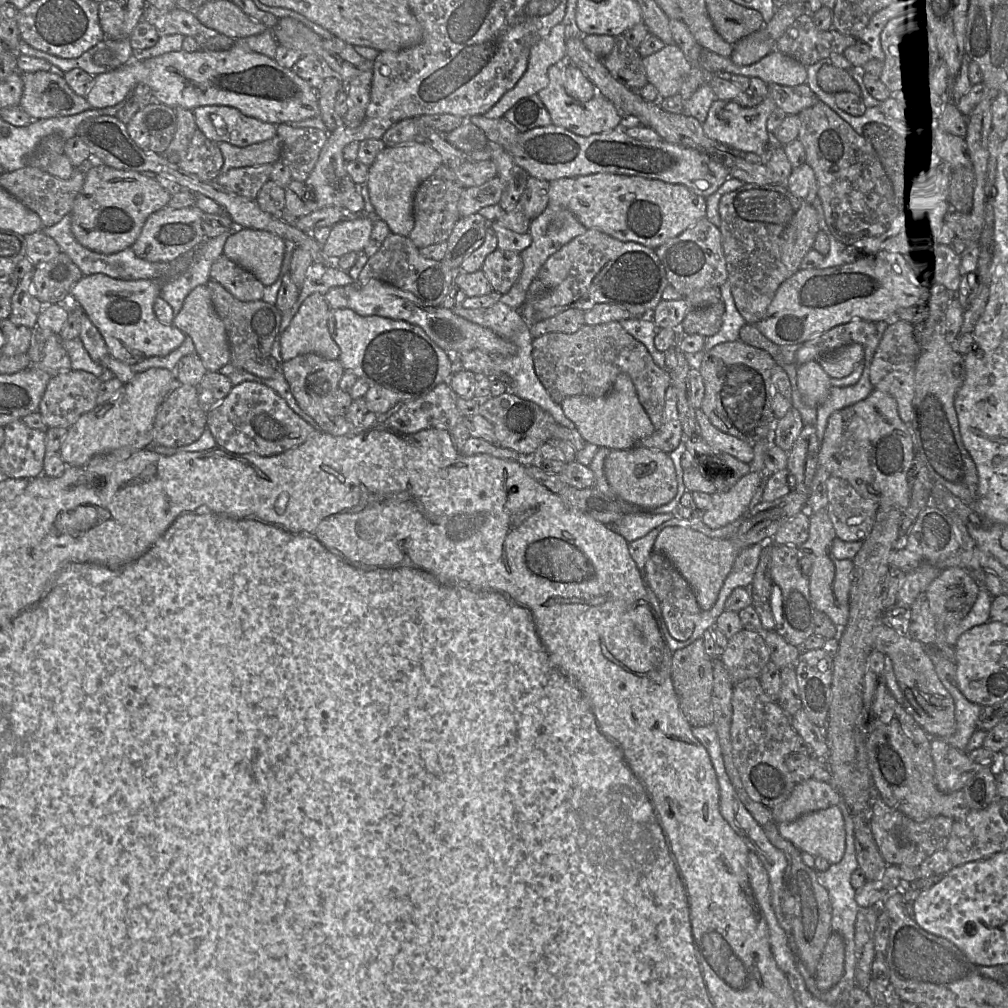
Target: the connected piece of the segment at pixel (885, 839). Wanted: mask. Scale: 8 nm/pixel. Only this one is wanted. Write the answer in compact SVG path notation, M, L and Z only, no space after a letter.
M874 794L872 798L871 831L879 852L888 865L919 867L933 853L945 849L954 822L954 819L947 816L917 822L888 806L878 795Z

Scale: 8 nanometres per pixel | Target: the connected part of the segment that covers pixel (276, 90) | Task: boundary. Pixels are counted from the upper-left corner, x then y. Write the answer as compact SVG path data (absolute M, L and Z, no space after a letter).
M244 40L226 51L200 50L187 52L168 52L145 59L132 60L123 66L95 76L86 99L93 108L106 108L126 100L139 83L148 84L154 91L159 103L174 108L183 107L194 110L201 106L222 105L235 108L245 116L275 125L292 123L320 116L318 91L291 68L280 65L275 58L251 51Z

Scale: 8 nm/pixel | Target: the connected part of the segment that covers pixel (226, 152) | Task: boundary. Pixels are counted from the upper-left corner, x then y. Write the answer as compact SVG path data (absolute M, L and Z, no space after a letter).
M278 135L247 147L238 147L228 142L218 144L224 157L222 173L235 168L273 164L281 157L282 141Z

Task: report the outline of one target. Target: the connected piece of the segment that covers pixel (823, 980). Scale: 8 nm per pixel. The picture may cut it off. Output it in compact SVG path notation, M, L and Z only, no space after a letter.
M836 932L829 937L817 965L815 981L821 991L836 986L844 974L845 947L843 938Z

